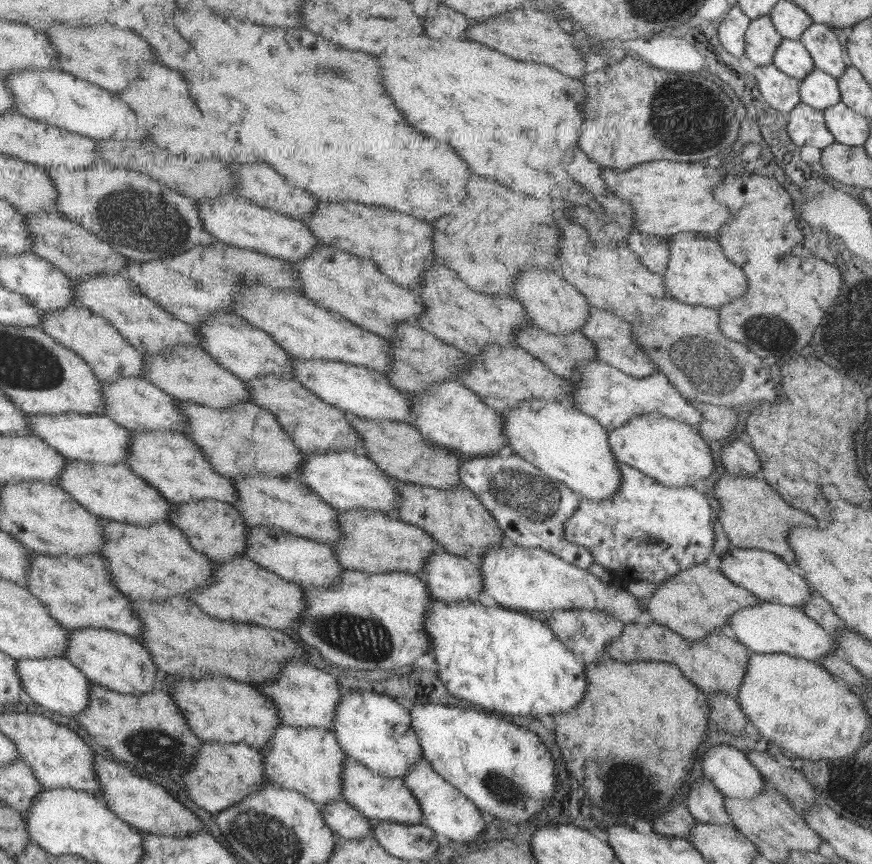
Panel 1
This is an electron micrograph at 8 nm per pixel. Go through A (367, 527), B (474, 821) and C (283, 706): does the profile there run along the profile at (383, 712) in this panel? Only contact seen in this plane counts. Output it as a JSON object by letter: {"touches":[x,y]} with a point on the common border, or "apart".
{"A":"apart","B":{"touches":[409,767]},"C":{"touches":[333,712]}}

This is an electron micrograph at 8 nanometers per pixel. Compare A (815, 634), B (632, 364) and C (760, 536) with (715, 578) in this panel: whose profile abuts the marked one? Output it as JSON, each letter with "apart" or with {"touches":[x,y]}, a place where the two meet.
{"A":{"touches":[738,610]},"B":"apart","C":"apart"}

